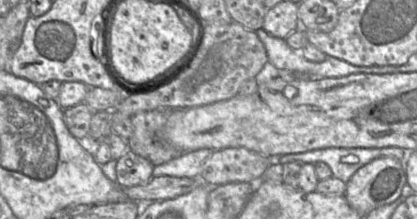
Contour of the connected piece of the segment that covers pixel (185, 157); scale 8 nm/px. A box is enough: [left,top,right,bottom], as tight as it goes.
[153,148,214,179]

